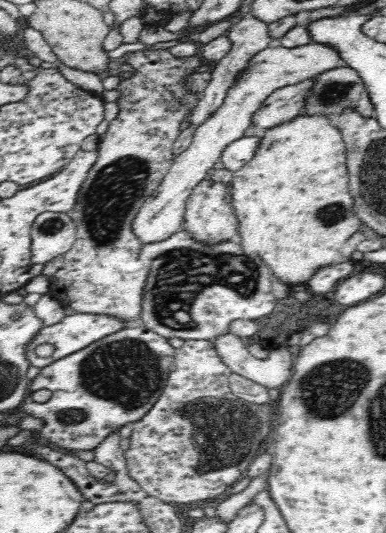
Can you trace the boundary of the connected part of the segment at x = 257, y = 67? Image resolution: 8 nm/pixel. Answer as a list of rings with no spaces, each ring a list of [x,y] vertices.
[[[278,43],[273,44],[270,47],[259,51],[257,55],[254,55],[245,66],[245,69],[238,74],[234,79],[232,86],[227,90],[223,103],[212,111],[205,121],[201,125],[198,125],[193,132],[192,142],[187,151],[183,151],[179,157],[175,158],[169,173],[165,175],[165,179],[161,181],[161,185],[157,187],[155,191],[145,199],[145,203],[141,205],[137,215],[132,222],[133,234],[143,244],[157,243],[159,241],[164,242],[173,236],[175,232],[183,229],[184,218],[186,213],[186,204],[190,196],[191,190],[207,177],[207,171],[220,161],[221,154],[225,147],[232,141],[243,137],[243,133],[249,125],[252,125],[253,117],[255,113],[261,109],[265,99],[268,99],[276,89],[293,85],[294,83],[309,79],[315,76],[319,76],[325,71],[329,71],[333,68],[341,67],[345,65],[344,61],[339,57],[339,54],[330,47],[325,47],[320,43],[313,43],[313,45],[304,45],[301,47],[281,47]]]

